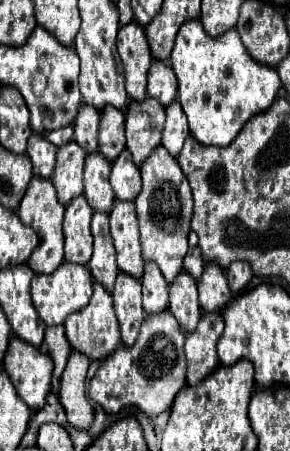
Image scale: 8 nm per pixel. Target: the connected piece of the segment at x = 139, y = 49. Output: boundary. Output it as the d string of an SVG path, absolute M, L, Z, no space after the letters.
M130 22L118 30L118 54L124 64L126 92L132 102L140 102L146 96L146 74L152 64L150 46L140 24Z

